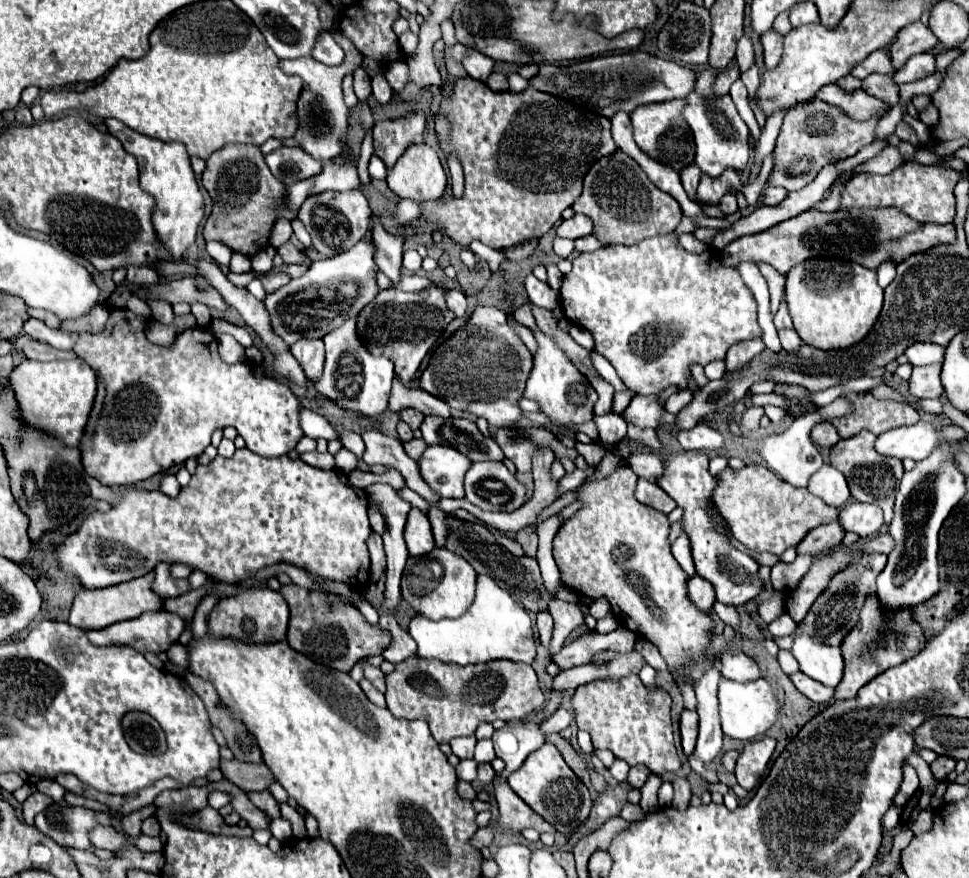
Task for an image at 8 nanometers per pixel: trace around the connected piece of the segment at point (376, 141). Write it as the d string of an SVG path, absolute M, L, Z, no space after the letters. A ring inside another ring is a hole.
M423 112L411 114L405 120L393 122L377 122L373 128L373 148L375 154L385 162L387 170L397 162L397 158L421 136L425 130L425 116Z

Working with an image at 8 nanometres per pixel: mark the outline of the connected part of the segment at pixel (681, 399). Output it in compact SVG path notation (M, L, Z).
M691 390L675 392L673 396L667 398L667 402L665 402L665 410L671 412L671 414L677 414L683 406L687 406L687 404L691 402L691 398L693 398L693 392L691 392Z

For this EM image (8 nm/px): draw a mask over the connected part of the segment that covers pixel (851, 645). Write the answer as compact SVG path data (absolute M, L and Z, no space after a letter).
M875 596L867 598L867 602L861 610L859 624L843 640L841 652L843 652L843 658L845 658L845 674L843 674L843 680L839 682L839 686L835 688L833 700L837 702L837 700L855 698L861 686L871 682L875 676L879 676L887 668L899 666L899 664L907 662L909 658L913 658L919 650L923 650L925 642L927 640L925 640L923 628L919 624L913 624L911 610L885 612L879 606L879 600Z

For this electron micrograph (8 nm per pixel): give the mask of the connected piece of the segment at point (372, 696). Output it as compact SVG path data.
M361 680L361 682L359 682L359 686L361 686L361 690L365 692L365 696L367 696L373 704L377 704L377 706L385 706L385 698L383 698L383 694L381 694L377 688L373 688L373 686L371 686L371 682Z

